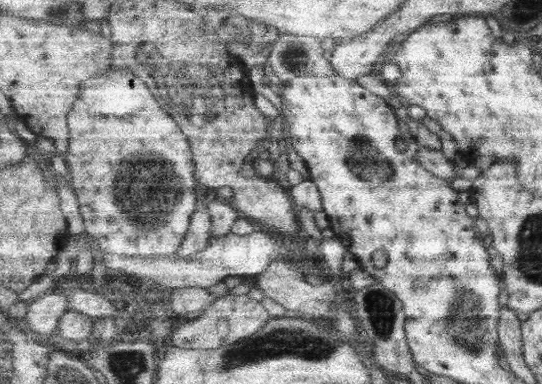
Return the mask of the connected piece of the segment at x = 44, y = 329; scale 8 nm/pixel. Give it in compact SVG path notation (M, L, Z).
M50 291L28 303L26 320L38 339L49 343L49 338L60 328L64 314L71 308L67 295Z

